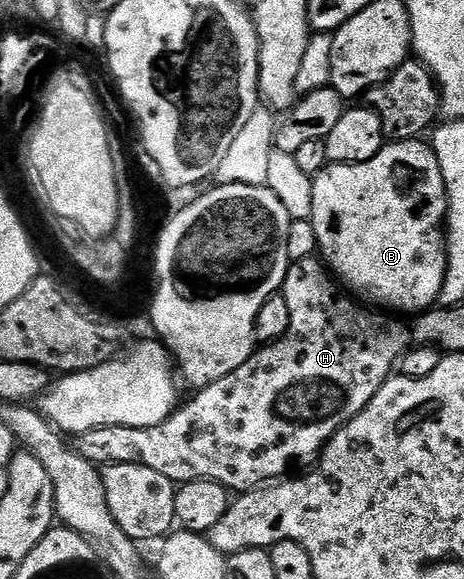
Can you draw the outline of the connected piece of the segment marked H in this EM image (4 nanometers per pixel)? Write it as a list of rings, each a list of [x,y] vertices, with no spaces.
[[[319,257],[303,258],[301,262],[291,263],[286,272],[286,280],[282,287],[286,304],[290,304],[290,328],[287,334],[283,334],[276,342],[261,345],[259,349],[248,357],[246,364],[242,364],[234,372],[222,376],[222,380],[197,389],[193,393],[196,395],[185,406],[184,403],[177,405],[175,412],[166,420],[162,420],[162,424],[151,426],[150,428],[126,428],[125,426],[98,428],[97,430],[91,430],[79,435],[75,439],[74,448],[97,468],[113,466],[114,464],[142,464],[146,468],[154,468],[154,472],[162,472],[162,476],[166,476],[171,482],[177,484],[206,480],[207,482],[222,484],[230,492],[255,490],[265,484],[272,484],[277,480],[283,479],[289,472],[296,472],[301,468],[311,467],[319,459],[327,442],[345,424],[350,420],[354,420],[354,416],[358,416],[358,412],[362,412],[362,408],[366,408],[366,404],[370,404],[370,400],[374,400],[374,392],[378,392],[378,388],[382,388],[382,384],[393,373],[394,364],[399,363],[400,356],[407,349],[410,340],[409,327],[405,323],[403,326],[400,323],[403,321],[399,317],[393,316],[388,312],[377,312],[375,309],[353,300],[347,293],[344,293],[345,295],[339,294],[336,291],[335,285],[337,286],[337,283],[334,281],[333,275],[329,273]]]

